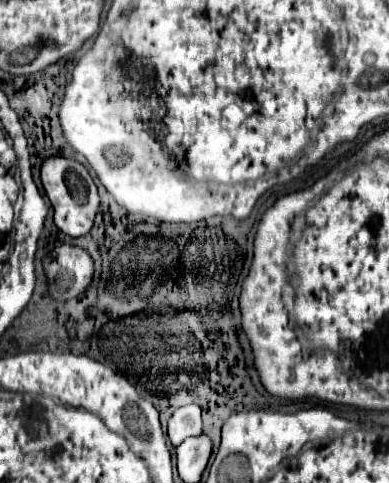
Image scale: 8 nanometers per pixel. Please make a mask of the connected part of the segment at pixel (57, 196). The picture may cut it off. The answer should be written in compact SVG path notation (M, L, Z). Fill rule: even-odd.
M56 155L56 157L46 157L42 161L40 179L42 179L42 187L52 203L56 227L70 237L86 235L92 229L94 217L98 213L98 191L96 191L96 183L94 183L90 171L76 159Z

